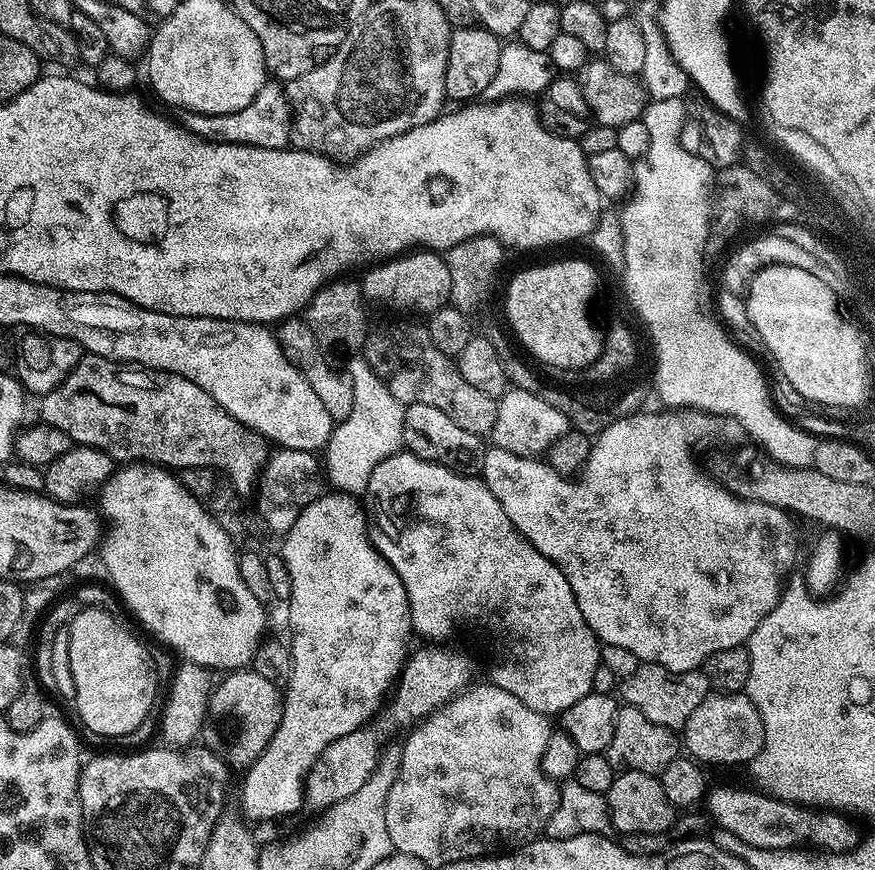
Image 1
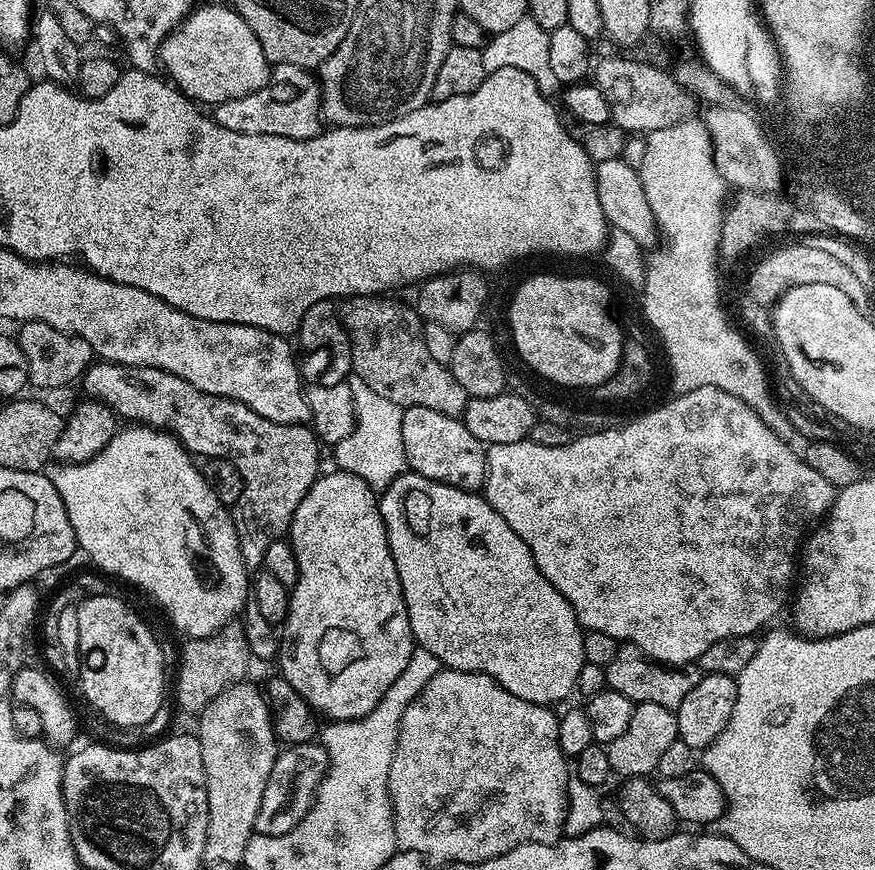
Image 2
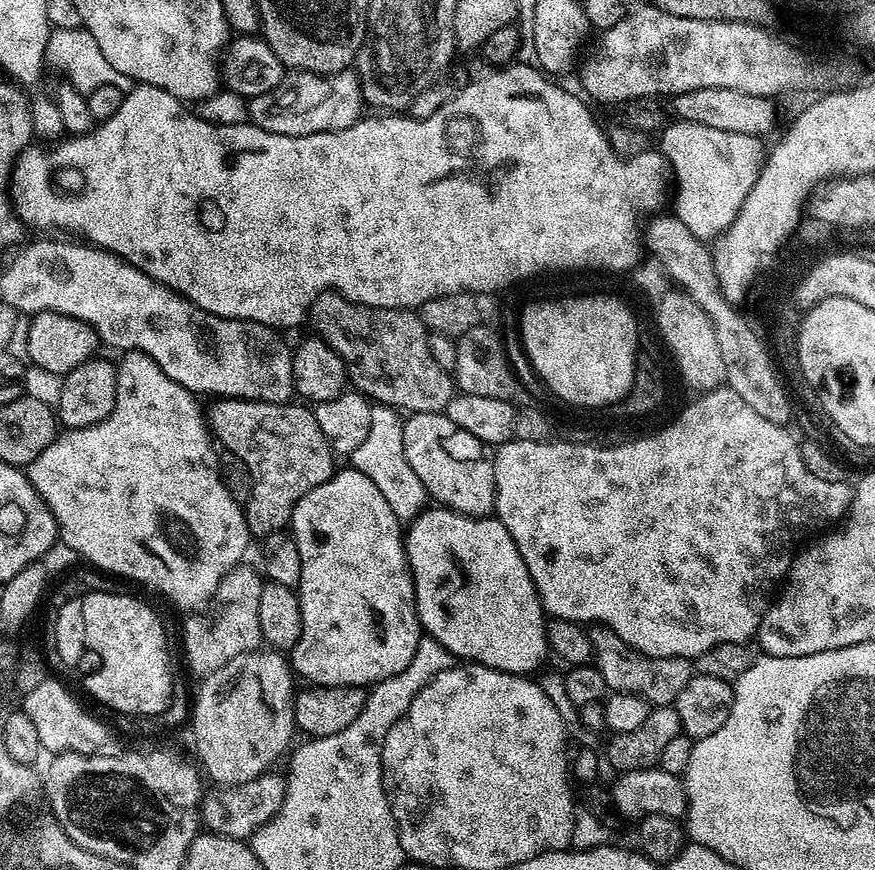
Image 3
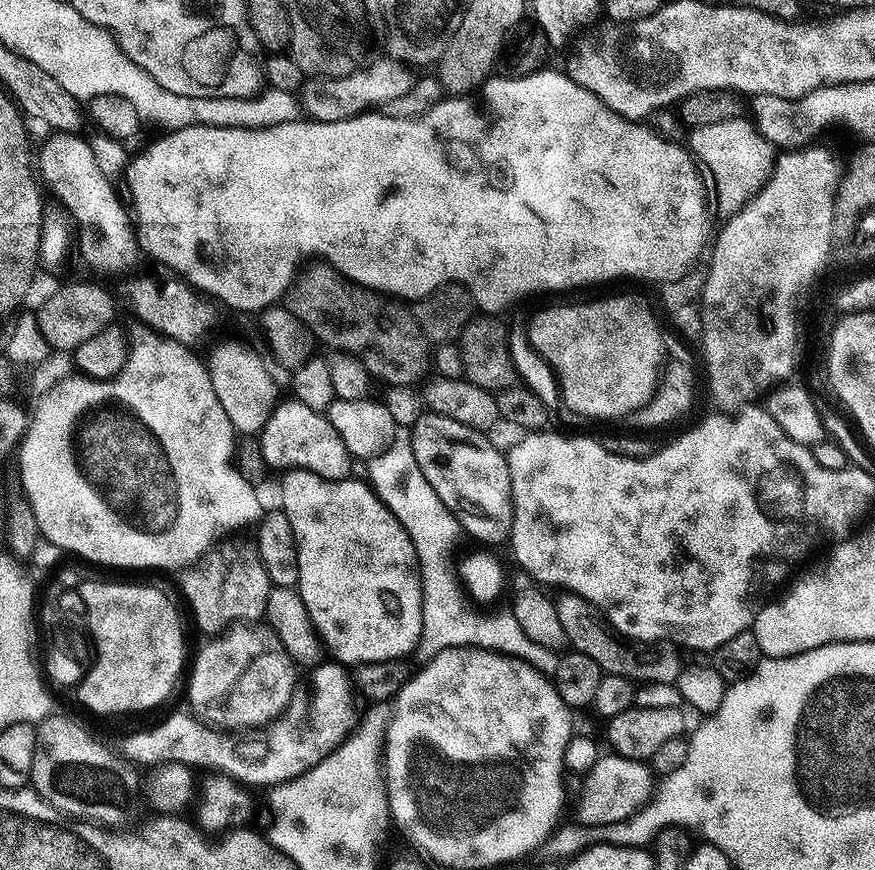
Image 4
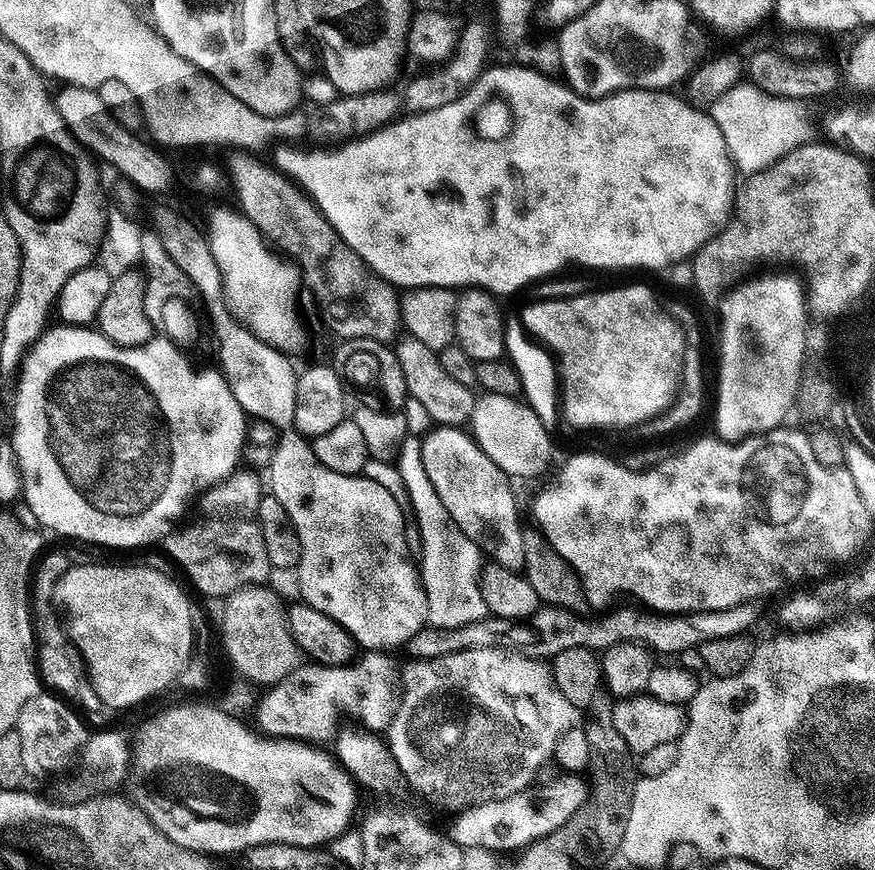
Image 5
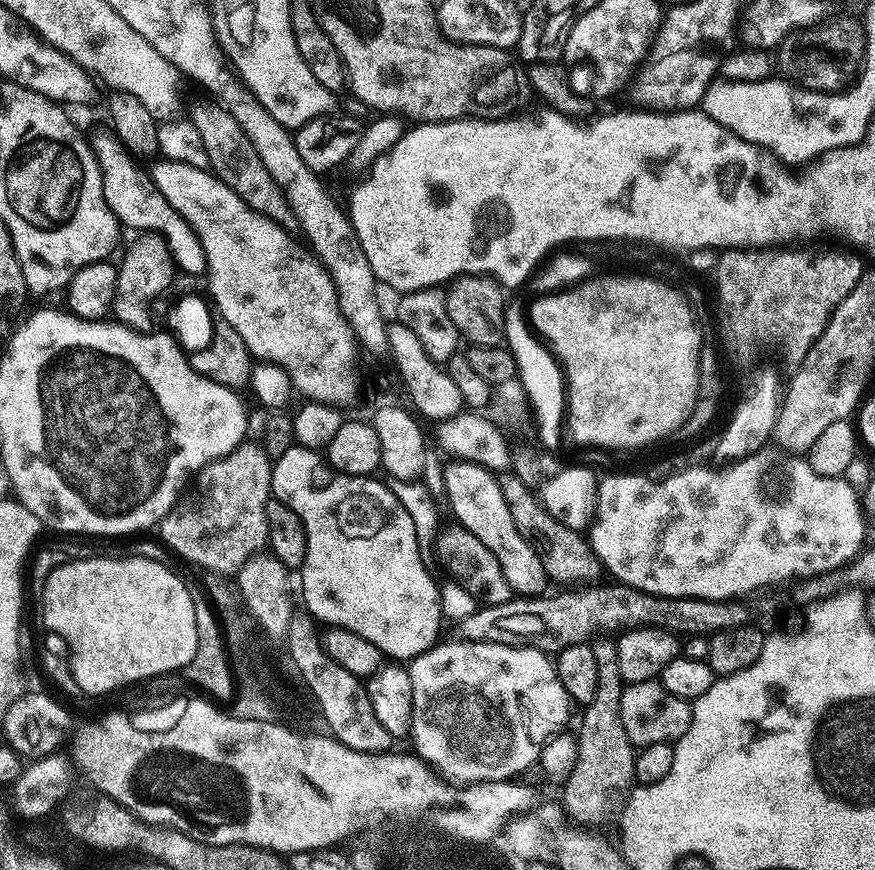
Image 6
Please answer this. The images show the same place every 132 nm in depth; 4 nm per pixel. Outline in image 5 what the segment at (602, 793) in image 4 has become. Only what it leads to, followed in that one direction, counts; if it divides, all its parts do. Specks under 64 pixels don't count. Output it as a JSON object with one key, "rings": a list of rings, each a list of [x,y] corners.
{"rings":[[[575,772],[556,774],[552,784],[544,784],[541,788],[533,786],[501,800],[465,808],[453,819],[456,821],[452,824],[450,838],[462,848],[482,847],[497,854],[507,854],[514,848],[523,850],[566,826],[566,822],[570,822],[570,818],[574,818],[577,810],[587,802],[589,791],[589,781],[583,775]]]}

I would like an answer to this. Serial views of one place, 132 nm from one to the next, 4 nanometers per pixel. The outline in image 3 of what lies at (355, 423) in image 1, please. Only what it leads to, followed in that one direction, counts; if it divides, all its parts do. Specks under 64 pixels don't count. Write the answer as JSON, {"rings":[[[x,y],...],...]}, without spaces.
{"rings":[[[376,404],[370,414],[370,430],[366,434],[362,446],[354,450],[350,457],[351,467],[357,468],[378,490],[382,490],[382,498],[390,502],[390,510],[401,518],[411,518],[424,511],[430,497],[426,486],[422,486],[422,478],[414,474],[410,462],[406,462],[406,454],[402,450],[402,430],[404,420],[401,413],[386,404]]]}

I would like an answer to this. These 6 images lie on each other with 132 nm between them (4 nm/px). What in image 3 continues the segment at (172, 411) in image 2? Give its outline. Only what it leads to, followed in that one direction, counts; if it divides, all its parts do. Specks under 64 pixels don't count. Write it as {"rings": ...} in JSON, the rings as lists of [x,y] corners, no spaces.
{"rings":[[[216,398],[211,401],[212,409],[209,407],[206,412],[213,437],[224,443],[223,451],[242,458],[246,470],[250,470],[252,490],[246,496],[246,515],[253,537],[285,531],[292,523],[298,501],[310,494],[314,486],[322,486],[338,468],[330,442],[326,442],[326,434],[318,427],[315,411],[296,403],[300,402],[271,404],[261,400]]]}

